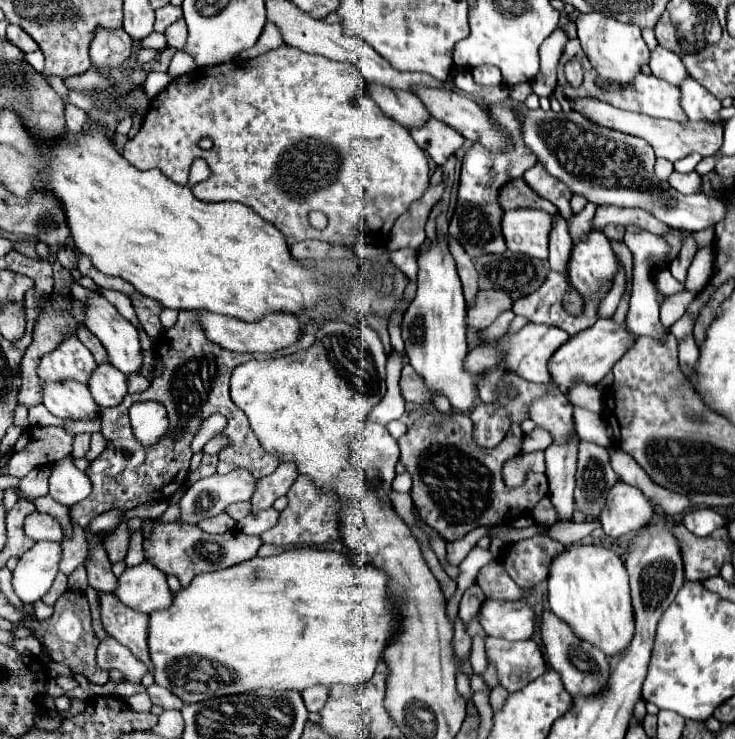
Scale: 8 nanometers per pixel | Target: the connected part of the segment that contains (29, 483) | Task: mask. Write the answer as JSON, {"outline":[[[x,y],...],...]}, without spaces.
{"outline":[[[38,467],[32,469],[22,481],[20,481],[20,491],[30,495],[30,497],[42,497],[48,493],[48,477],[50,477],[50,467]]]}

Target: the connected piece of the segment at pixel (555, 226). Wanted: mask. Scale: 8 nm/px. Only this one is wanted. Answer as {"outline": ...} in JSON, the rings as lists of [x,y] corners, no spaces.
{"outline":[[[560,215],[552,217],[552,229],[550,229],[550,267],[554,271],[560,271],[566,275],[566,261],[570,257],[572,249],[572,237],[568,233],[568,223]]]}

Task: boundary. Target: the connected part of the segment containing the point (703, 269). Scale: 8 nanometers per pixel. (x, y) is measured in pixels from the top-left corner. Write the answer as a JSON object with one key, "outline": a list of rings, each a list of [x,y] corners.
{"outline":[[[706,247],[706,249],[700,249],[688,269],[688,279],[686,279],[686,291],[700,291],[710,275],[712,275],[712,263],[714,263],[714,251],[712,247]]]}

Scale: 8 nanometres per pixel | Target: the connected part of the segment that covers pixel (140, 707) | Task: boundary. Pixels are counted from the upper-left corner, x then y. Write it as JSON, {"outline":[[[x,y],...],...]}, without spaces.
{"outline":[[[146,689],[138,691],[136,695],[132,695],[132,697],[128,699],[128,703],[130,703],[130,707],[132,707],[134,711],[150,711],[150,707],[152,707],[152,701],[150,701]]]}

